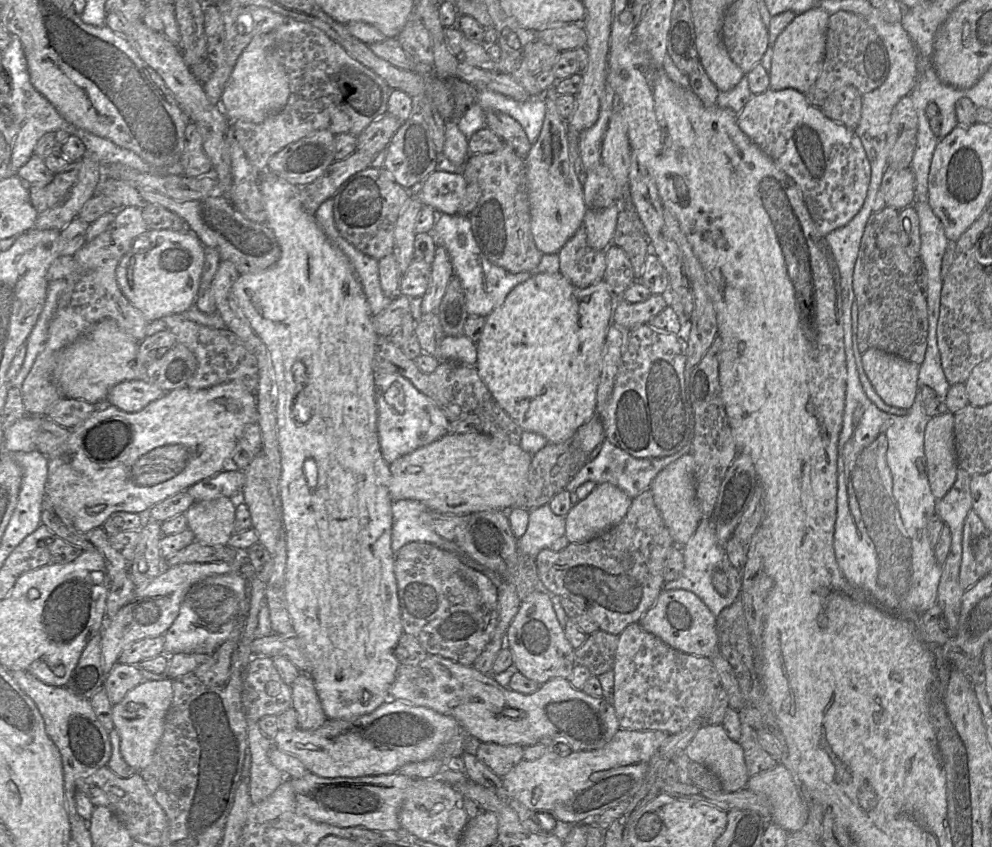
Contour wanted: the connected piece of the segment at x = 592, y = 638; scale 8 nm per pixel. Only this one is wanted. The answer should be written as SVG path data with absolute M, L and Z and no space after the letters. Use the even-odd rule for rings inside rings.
M599 629L588 635L583 645L575 649L575 663L587 667L595 676L613 669L618 641L618 635Z

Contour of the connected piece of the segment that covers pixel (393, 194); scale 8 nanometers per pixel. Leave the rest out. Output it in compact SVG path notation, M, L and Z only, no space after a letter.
M367 167L351 176L333 196L334 221L341 236L364 254L380 260L394 251L394 229L399 214L408 201L412 190L399 185L383 168Z

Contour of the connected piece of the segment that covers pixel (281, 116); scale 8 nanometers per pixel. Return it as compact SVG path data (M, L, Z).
M288 19L272 31L275 51L280 56L288 80L290 95L284 108L269 115L261 123L244 119L232 121L232 130L250 164L257 172L267 169L268 161L285 146L294 143L316 131L329 130L335 136L352 134L358 136L370 123L388 112L391 88L370 68L354 59L339 43L325 32L309 23Z

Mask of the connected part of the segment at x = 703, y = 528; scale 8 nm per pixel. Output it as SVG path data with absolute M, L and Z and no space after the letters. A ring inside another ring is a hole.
M702 519L696 532L684 545L683 551L684 569L681 576L673 581L666 582L664 590L683 589L698 596L709 608L715 617L721 611L732 605L739 597L742 588L742 575L726 559L725 547L721 545L716 537L713 522L711 519ZM716 569L723 569L729 581L729 592L727 595L720 595L713 586L712 575Z

